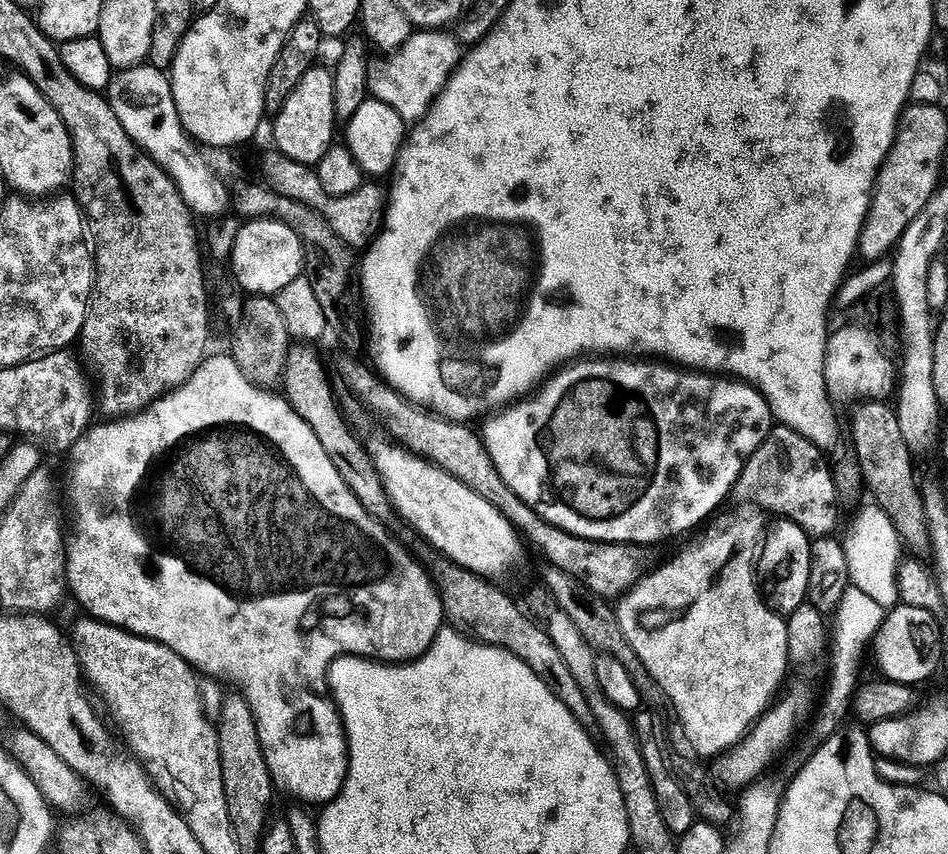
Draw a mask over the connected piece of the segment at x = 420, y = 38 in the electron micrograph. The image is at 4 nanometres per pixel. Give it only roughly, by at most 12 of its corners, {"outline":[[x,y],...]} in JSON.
{"outline":[[444,30],[413,31],[369,93],[405,125],[423,120],[462,59]]}

